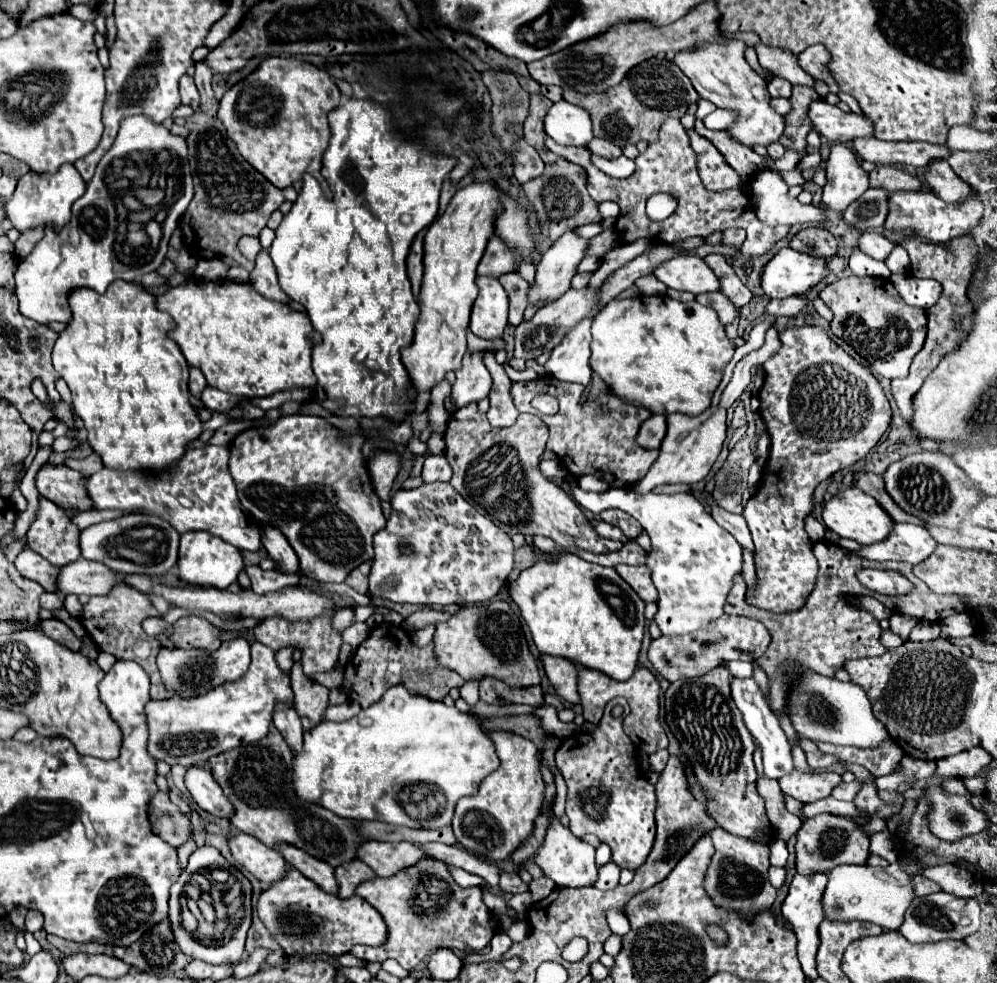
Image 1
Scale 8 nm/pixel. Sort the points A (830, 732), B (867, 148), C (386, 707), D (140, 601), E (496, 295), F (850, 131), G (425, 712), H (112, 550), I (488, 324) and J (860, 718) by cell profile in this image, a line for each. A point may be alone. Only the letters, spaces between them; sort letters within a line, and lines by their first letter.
A J
B
C G
D
E I
F
H

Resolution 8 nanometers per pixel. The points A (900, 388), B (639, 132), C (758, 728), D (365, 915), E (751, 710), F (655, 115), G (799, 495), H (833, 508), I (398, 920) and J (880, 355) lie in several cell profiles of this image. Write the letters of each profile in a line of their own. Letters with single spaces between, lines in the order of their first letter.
A
B F
C E
D
G
H
I
J

